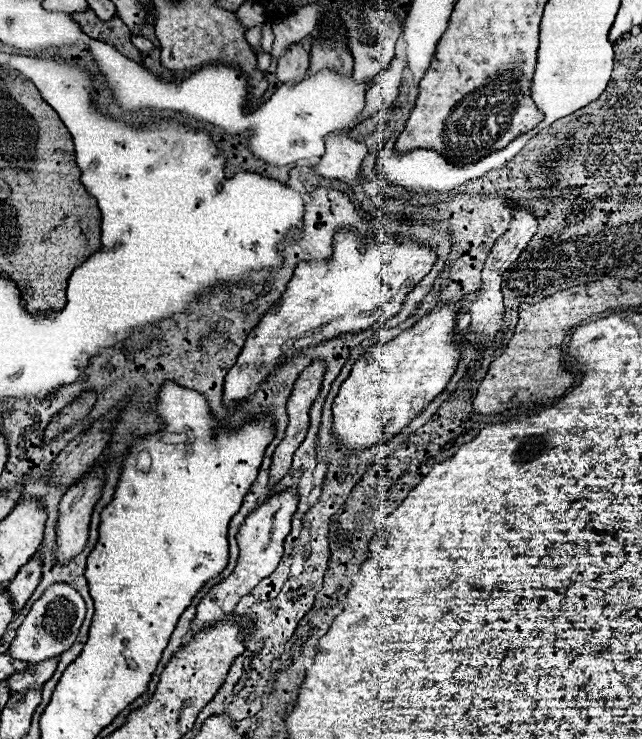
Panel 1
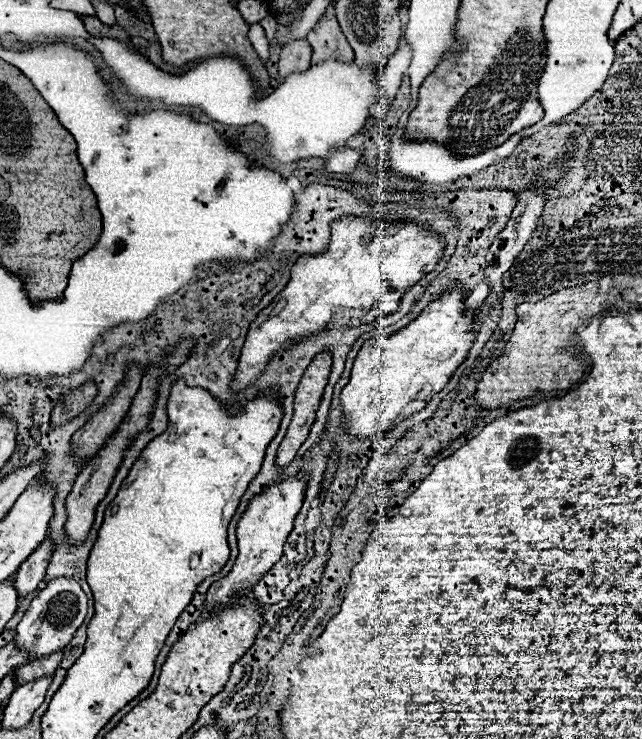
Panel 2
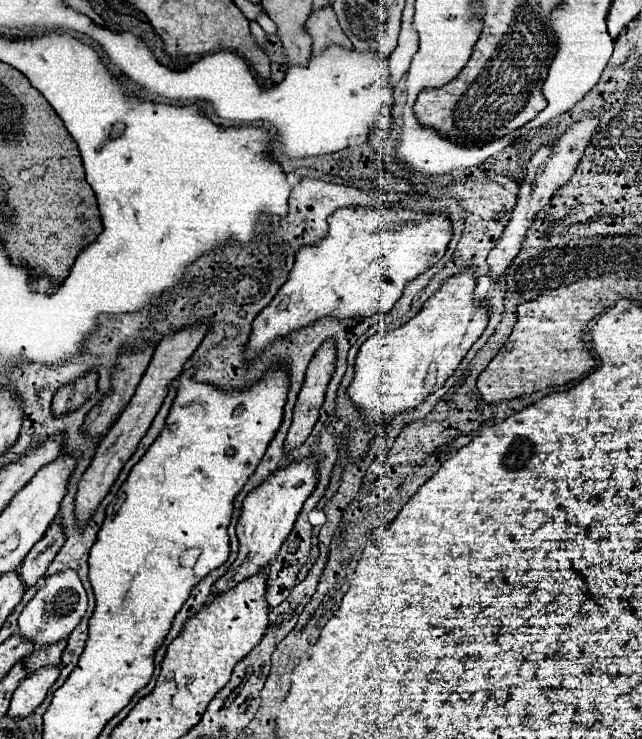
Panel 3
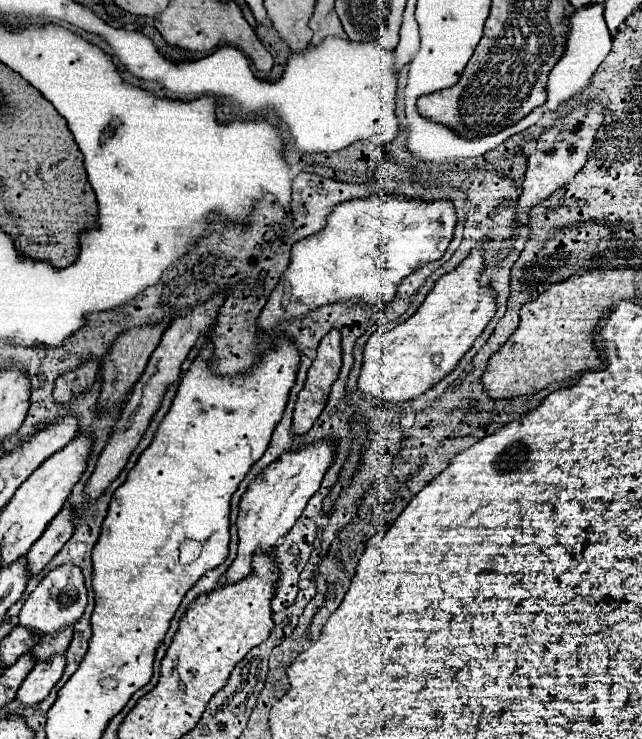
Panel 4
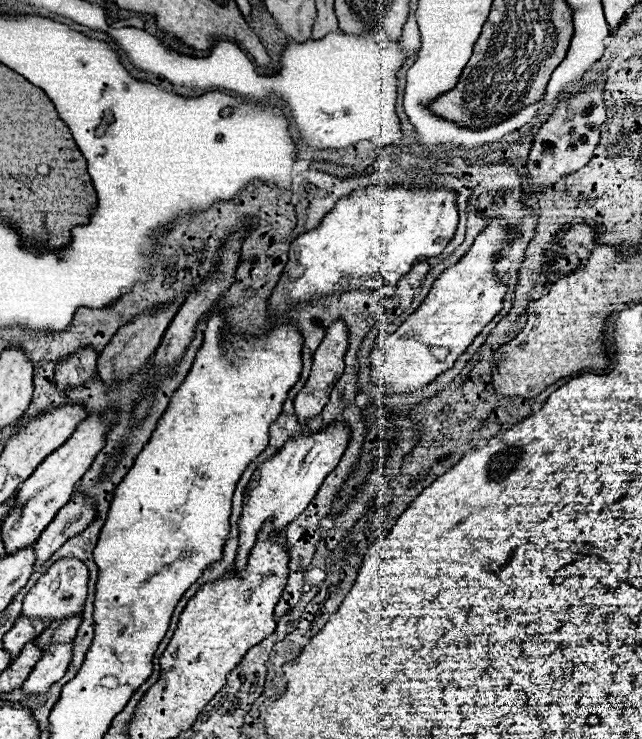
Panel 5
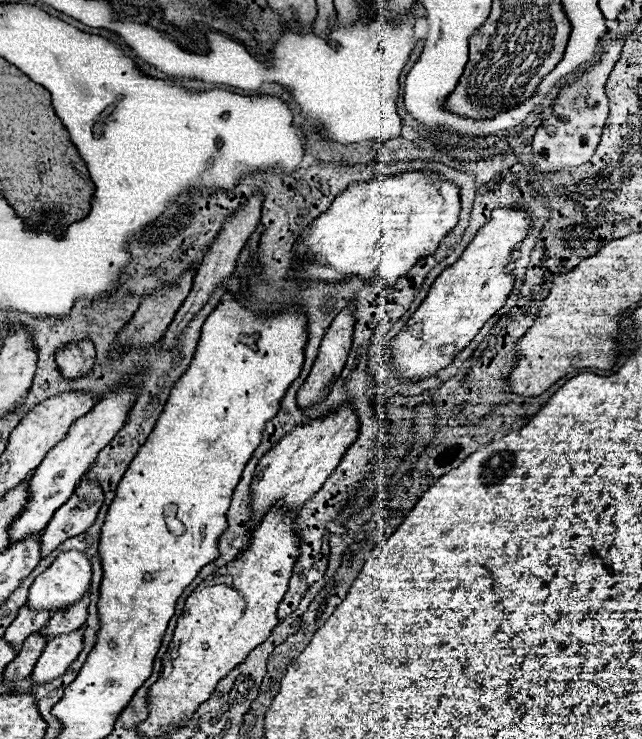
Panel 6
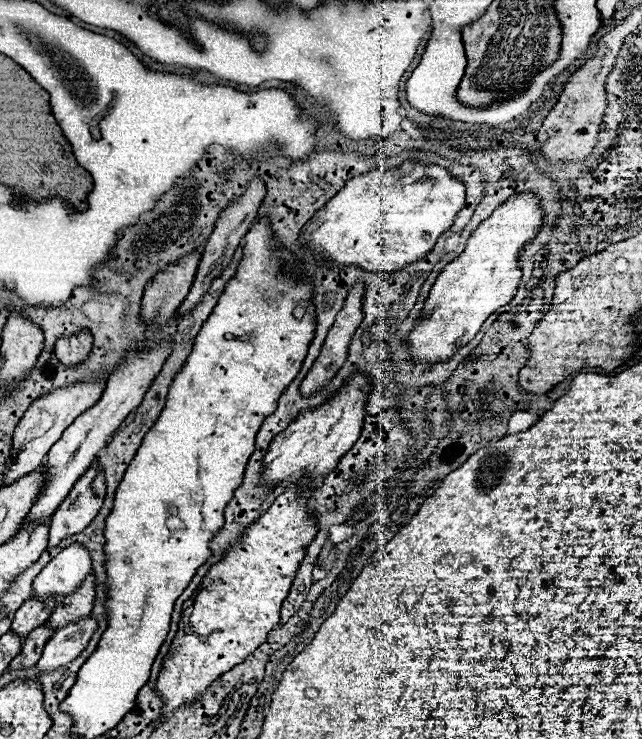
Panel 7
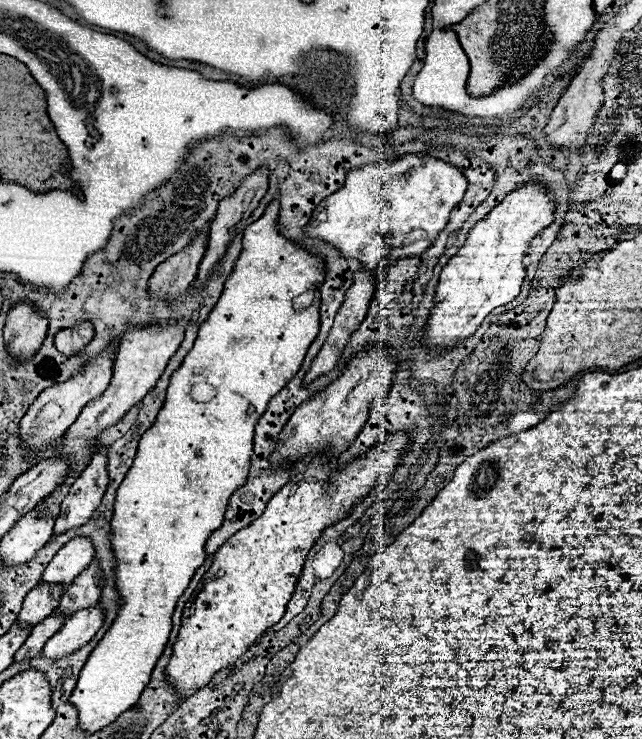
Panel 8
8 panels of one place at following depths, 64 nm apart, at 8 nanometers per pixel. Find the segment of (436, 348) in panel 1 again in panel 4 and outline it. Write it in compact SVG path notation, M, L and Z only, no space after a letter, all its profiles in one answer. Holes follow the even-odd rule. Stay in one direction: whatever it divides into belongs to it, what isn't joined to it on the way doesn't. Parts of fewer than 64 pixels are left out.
M474 248L454 270L438 278L416 314L390 332L374 334L364 350L358 388L386 402L408 402L450 374L496 314L498 294L480 284L482 272L484 256Z

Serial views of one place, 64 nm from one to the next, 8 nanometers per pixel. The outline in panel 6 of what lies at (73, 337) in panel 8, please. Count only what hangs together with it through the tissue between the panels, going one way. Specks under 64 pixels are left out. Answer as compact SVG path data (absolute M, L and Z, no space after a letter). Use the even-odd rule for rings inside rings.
M80 340L58 348L56 362L64 378L76 378L90 372L90 366L94 364L94 354L94 344L90 340Z

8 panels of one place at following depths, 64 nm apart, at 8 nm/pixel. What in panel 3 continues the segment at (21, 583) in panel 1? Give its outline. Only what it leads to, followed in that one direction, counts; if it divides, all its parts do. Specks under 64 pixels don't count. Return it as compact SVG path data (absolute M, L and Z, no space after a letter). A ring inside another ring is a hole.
M56 518L48 526L44 538L32 546L32 550L26 554L26 558L22 562L20 578L26 584L26 588L34 586L44 576L46 568L50 566L50 562L54 560L58 550L64 546L64 542L66 542L64 526L60 524L60 518Z

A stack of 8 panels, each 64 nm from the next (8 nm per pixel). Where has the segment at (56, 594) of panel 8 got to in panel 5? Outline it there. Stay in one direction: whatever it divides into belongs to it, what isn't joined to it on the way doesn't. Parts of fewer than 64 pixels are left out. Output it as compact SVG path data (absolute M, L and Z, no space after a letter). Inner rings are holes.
M20 616L16 620L16 624L6 632L4 636L4 650L10 652L12 658L16 658L22 650L22 646L34 638L38 638L38 634L46 628L46 624L40 620L40 618L26 618L26 616Z

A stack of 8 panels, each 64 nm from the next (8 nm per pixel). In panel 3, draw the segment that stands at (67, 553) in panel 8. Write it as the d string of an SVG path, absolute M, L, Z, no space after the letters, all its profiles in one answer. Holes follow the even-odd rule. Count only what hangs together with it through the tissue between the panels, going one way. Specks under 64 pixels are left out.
M64 570L48 576L44 580L44 586L34 594L34 598L24 606L18 622L20 622L20 634L24 638L30 638L36 646L48 646L58 640L64 640L70 636L70 632L78 626L86 612L86 592L78 578L76 570Z

